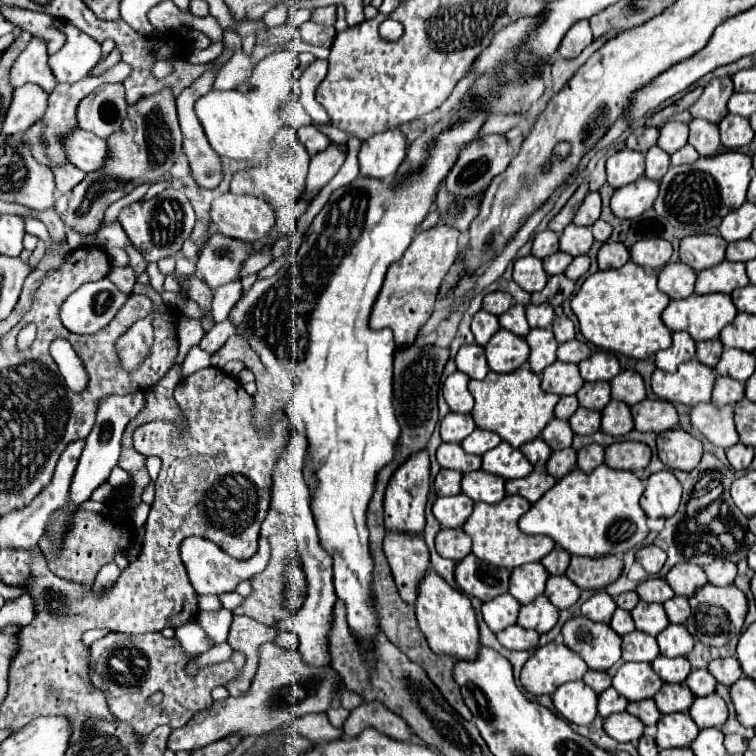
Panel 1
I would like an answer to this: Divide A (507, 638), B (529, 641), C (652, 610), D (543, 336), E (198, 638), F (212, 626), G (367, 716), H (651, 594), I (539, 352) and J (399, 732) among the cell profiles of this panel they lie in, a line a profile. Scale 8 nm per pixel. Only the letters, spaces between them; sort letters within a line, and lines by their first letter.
A B
C
D I
E
F
G J
H

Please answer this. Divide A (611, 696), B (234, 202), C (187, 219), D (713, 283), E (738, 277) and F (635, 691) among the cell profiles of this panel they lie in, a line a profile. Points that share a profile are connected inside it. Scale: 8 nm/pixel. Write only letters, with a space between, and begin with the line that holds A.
A
B
C
D E
F

